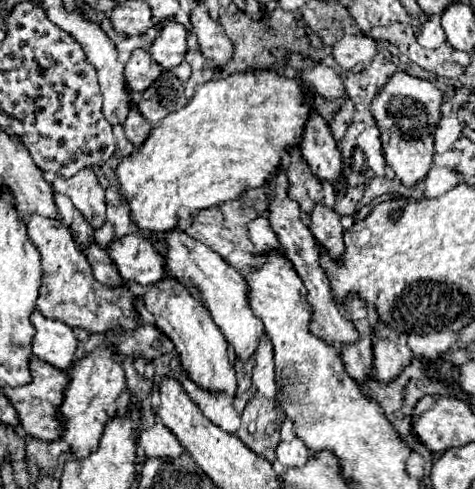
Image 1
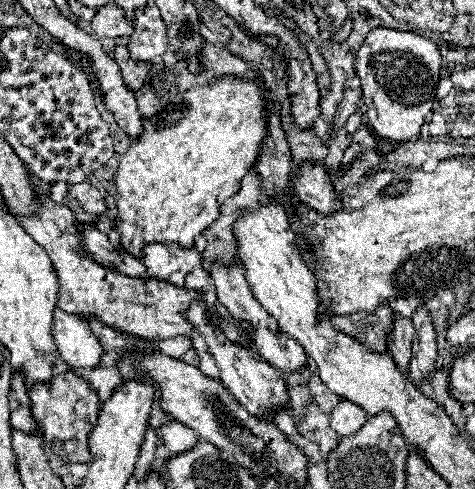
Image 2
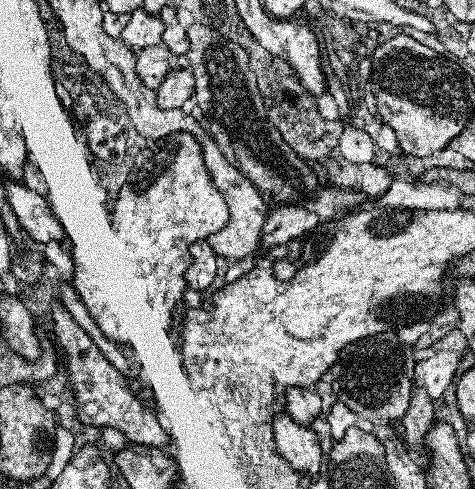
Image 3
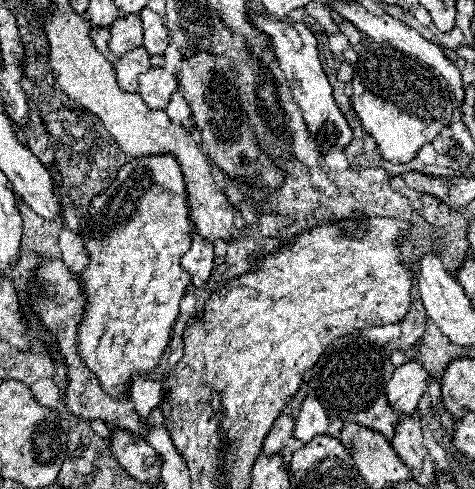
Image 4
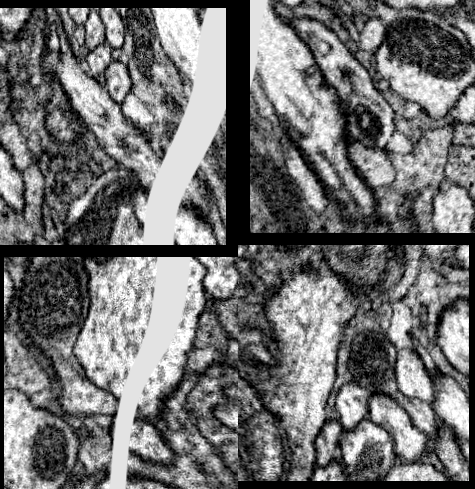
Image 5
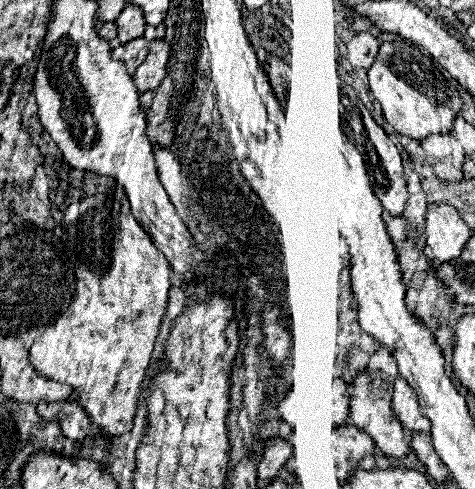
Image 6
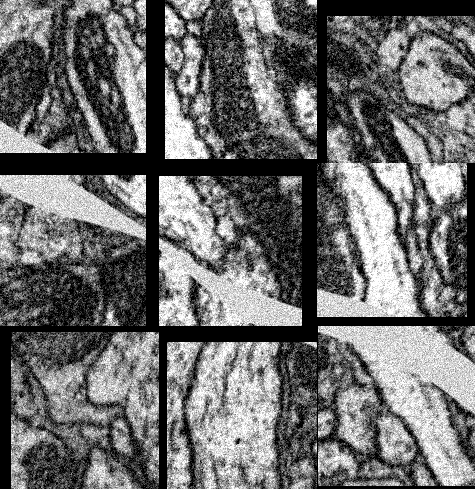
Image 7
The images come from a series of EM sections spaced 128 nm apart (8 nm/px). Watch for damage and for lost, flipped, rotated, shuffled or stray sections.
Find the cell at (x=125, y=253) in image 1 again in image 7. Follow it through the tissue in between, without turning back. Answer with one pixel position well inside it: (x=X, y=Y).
(x=125, y=116)

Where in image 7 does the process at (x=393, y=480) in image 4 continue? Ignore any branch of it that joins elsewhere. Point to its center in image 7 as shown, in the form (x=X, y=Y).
(x=358, y=405)

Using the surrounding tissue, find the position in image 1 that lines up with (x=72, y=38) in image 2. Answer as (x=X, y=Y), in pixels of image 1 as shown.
(x=86, y=32)

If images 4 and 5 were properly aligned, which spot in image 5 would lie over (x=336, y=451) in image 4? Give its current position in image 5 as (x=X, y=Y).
(x=378, y=440)

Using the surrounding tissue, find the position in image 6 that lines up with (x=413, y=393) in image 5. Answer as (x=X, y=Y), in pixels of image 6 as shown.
(x=416, y=413)

